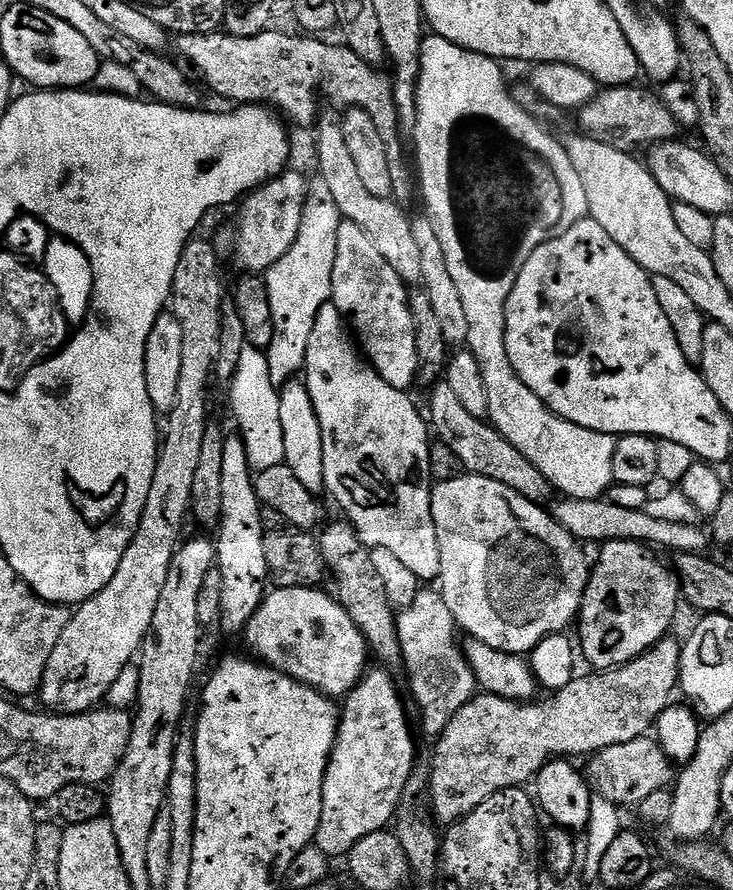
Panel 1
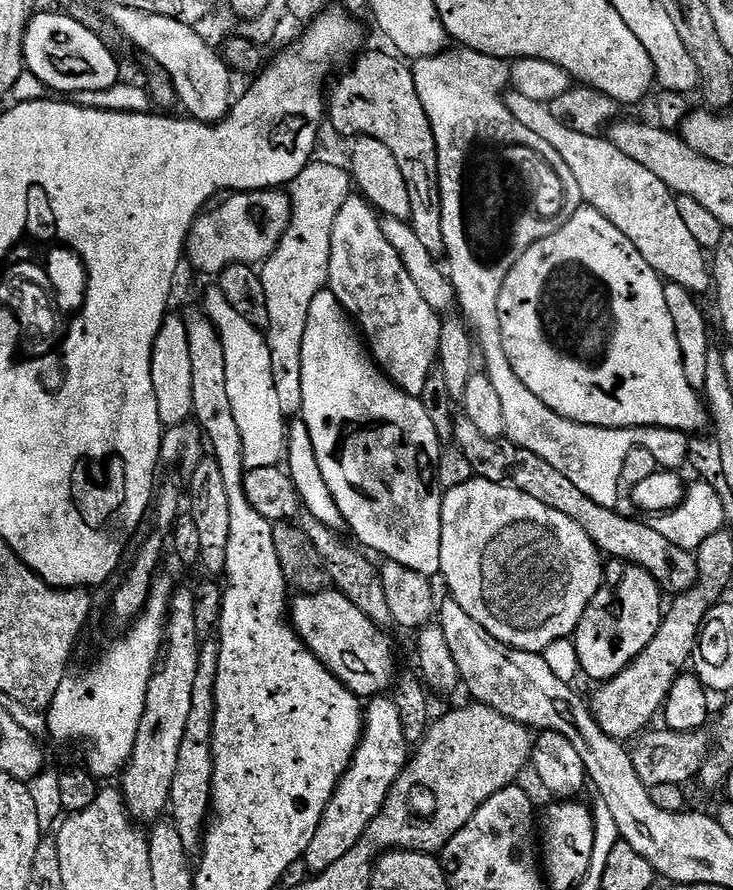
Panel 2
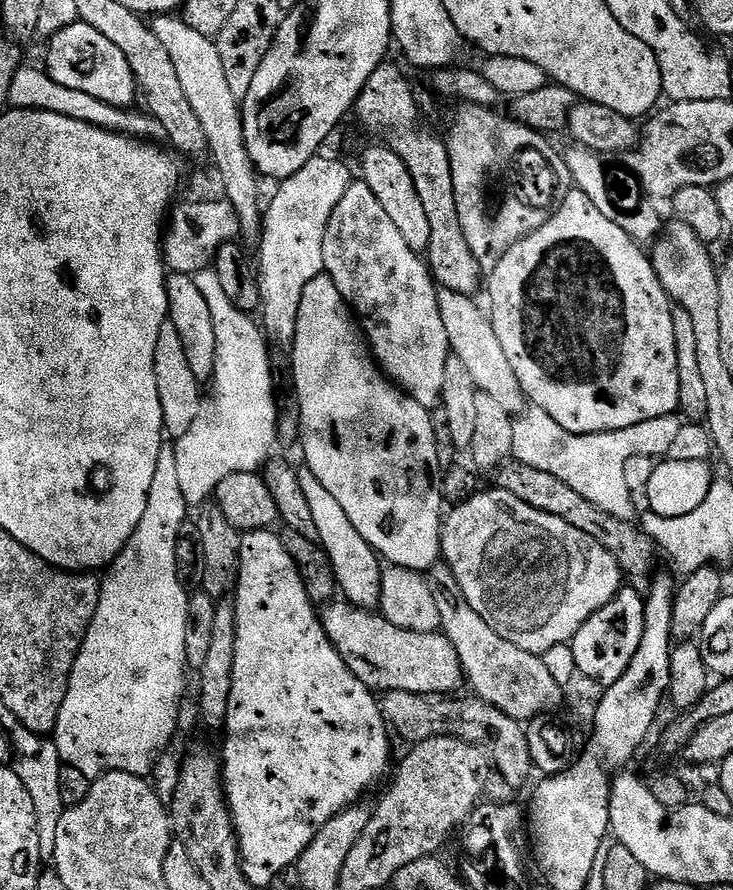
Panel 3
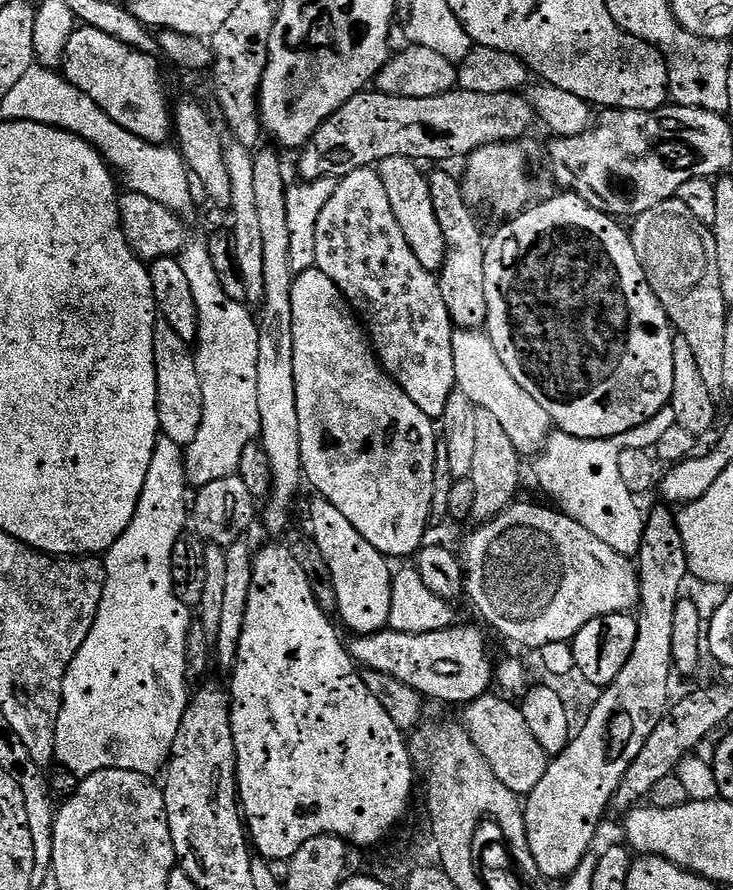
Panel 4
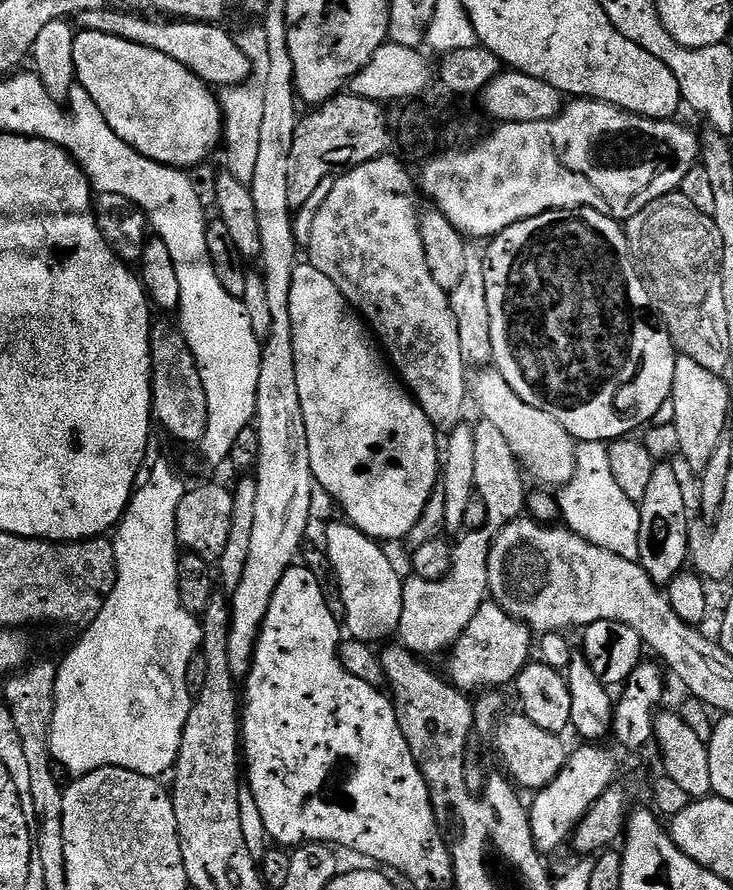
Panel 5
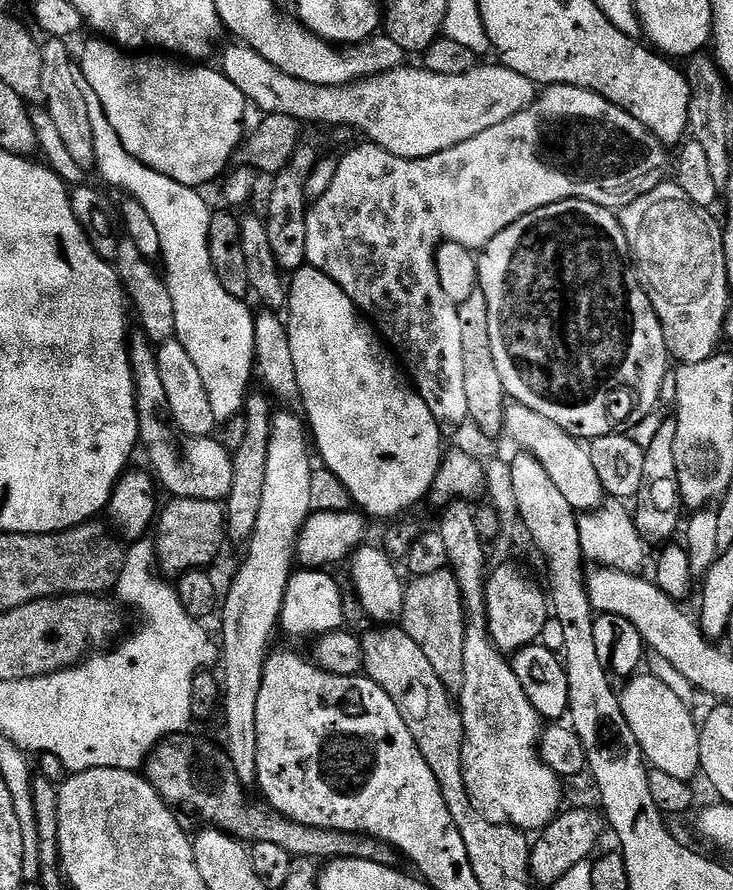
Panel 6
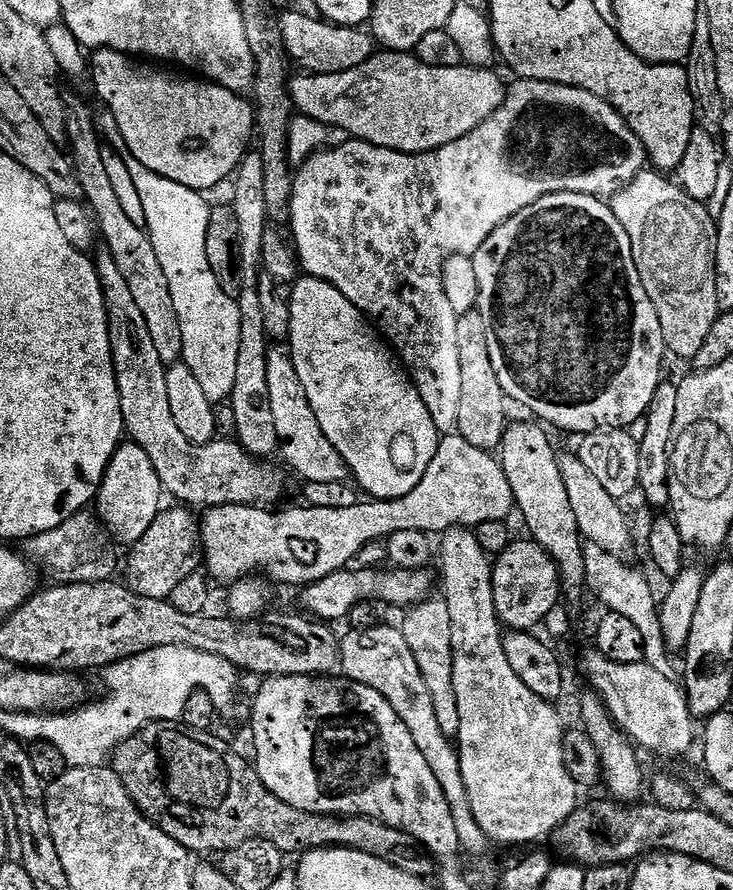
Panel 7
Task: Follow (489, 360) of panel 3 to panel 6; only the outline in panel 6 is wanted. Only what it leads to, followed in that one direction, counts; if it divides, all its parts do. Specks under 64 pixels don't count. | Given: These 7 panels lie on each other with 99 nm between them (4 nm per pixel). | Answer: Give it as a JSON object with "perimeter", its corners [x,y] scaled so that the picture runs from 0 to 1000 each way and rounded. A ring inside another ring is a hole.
{"perimeter":[[[698,452],[688,460],[688,485],[709,502],[705,504],[739,519],[756,546],[767,551],[772,564],[778,564],[787,576],[801,578],[825,565],[827,554],[816,537],[816,528],[810,528],[806,507],[786,491],[767,483],[767,479],[750,474],[750,470],[739,470],[739,465],[718,456]]]}

